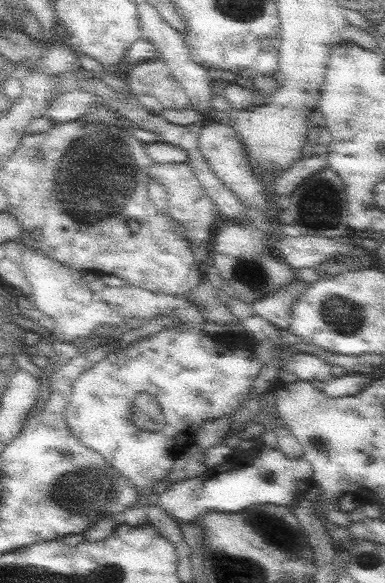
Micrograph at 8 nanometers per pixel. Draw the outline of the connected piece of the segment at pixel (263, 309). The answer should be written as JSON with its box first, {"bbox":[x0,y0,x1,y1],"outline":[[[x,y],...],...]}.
{"bbox":[250,271,309,329],"outline":[[[294,271],[294,281],[288,287],[282,287],[270,295],[250,304],[254,316],[270,320],[280,329],[290,328],[290,312],[296,300],[308,290],[309,284],[298,278],[298,271]]]}

